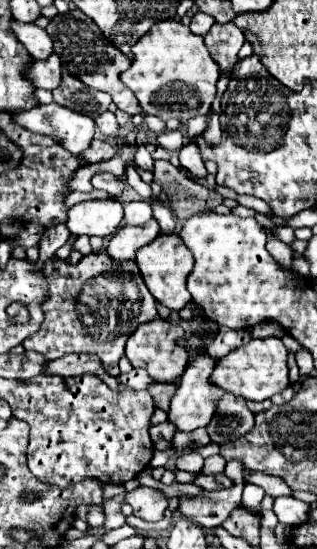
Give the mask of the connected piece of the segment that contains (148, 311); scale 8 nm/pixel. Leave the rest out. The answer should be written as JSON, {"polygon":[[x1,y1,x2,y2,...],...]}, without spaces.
{"polygon":[[106,250,82,258,76,266,64,260,46,260,44,278,48,278,48,298,44,298,44,322,40,330,28,336,22,346,24,350,40,352,46,360,56,360,66,354,94,354,100,358,104,370,118,378,118,360,124,356,124,344,136,326,150,322,158,316,156,300,148,294,144,280,136,274,132,262,130,282,138,294,128,298,122,278,126,278,122,264,112,262]]}

